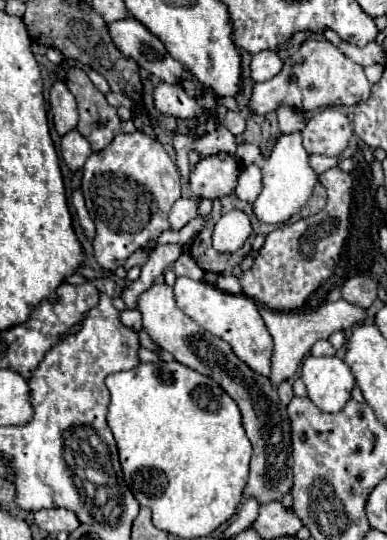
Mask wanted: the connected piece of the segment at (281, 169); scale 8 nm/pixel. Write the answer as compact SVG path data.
M294 132L288 136L280 136L270 156L262 158L262 192L252 204L256 218L264 224L284 224L288 218L298 214L302 206L308 202L312 188L318 182L318 174L308 164L308 152L302 146L302 134Z

